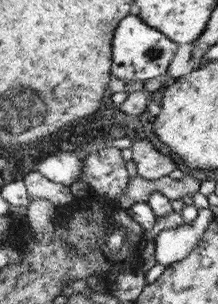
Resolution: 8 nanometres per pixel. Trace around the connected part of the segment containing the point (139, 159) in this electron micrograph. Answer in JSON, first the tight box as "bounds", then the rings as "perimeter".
{"bounds":[130,139,180,181],"perimeter":[[[132,139],[130,149],[139,178],[154,181],[168,178],[171,172],[180,170],[177,160],[172,155],[162,154],[149,140]]]}

